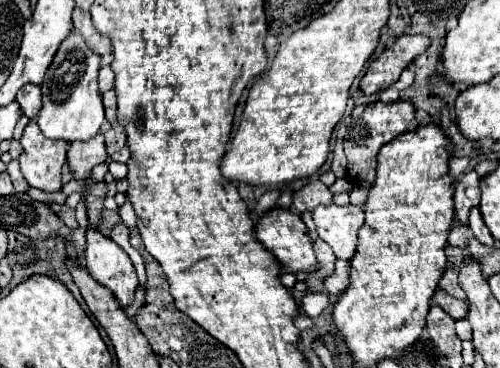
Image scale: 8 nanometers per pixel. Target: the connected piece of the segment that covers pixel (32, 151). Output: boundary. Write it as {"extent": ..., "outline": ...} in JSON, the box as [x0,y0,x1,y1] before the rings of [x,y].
{"extent":[18,120,66,192],"outline":[[[34,120],[28,122],[22,140],[24,152],[18,162],[26,182],[44,192],[60,192],[60,170],[66,164],[66,142],[52,142],[40,134]]]}

